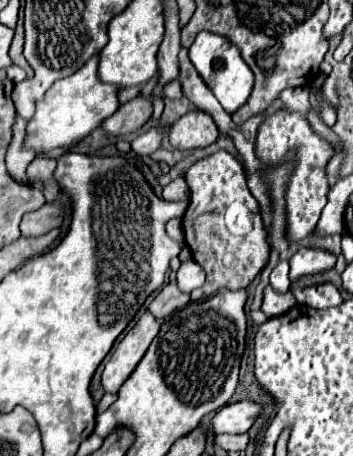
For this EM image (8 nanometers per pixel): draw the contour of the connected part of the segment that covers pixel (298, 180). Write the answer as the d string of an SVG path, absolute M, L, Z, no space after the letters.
M301 86L297 88L288 88L280 94L280 100L286 104L286 110L276 112L272 116L268 116L260 128L258 128L258 140L256 140L256 156L266 162L266 164L274 164L280 162L284 154L278 156L278 144L280 148L296 148L296 160L298 166L294 170L294 174L290 176L290 188L286 192L286 204L288 204L288 240L290 242L298 242L302 240L308 232L312 232L320 220L322 214L322 206L326 204L326 194L330 190L328 180L326 180L326 164L334 154L334 148L328 144L328 140L320 138L318 134L314 134L310 130L310 124L306 122L304 114L310 108L310 88Z

